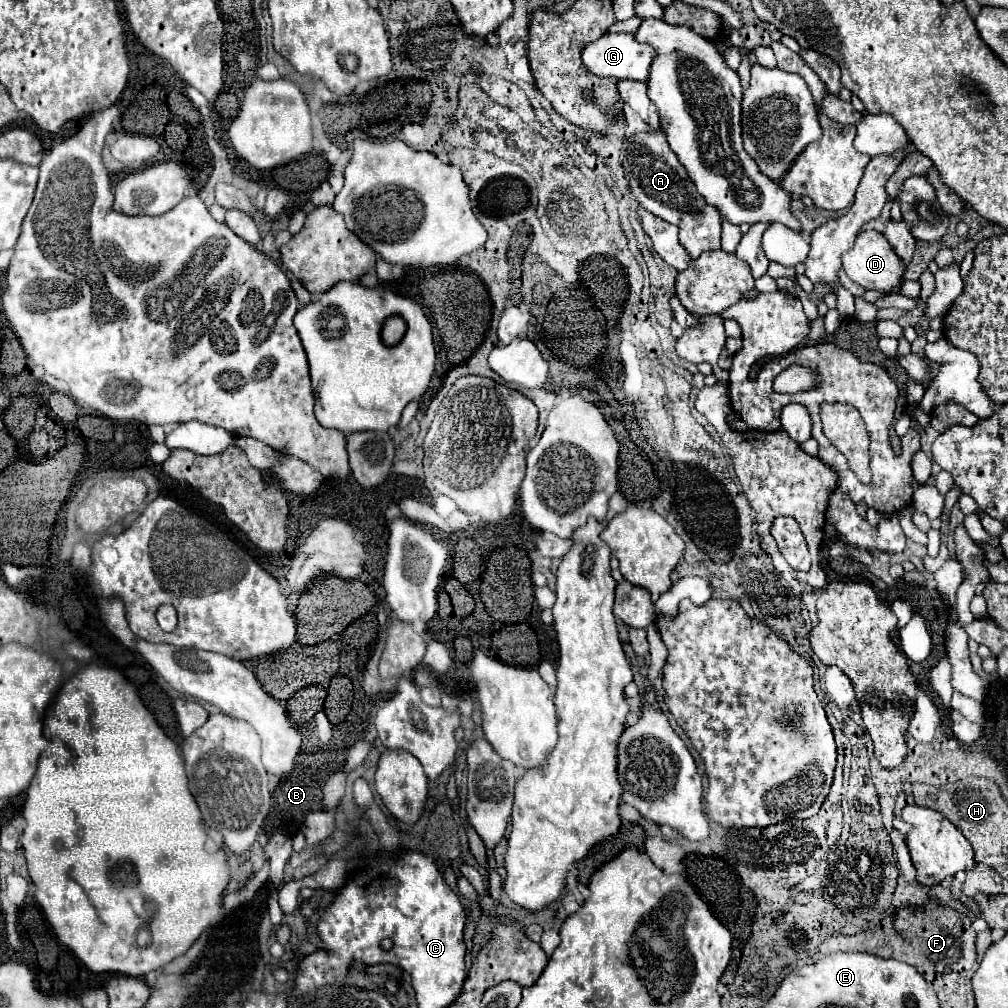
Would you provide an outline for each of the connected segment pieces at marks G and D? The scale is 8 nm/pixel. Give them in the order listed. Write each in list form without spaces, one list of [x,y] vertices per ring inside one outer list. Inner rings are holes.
[[[604,34],[582,50],[582,64],[588,72],[616,80],[646,80],[652,58],[654,48],[650,48],[648,44],[638,44],[630,34]]]
[[[864,230],[858,234],[854,248],[842,256],[842,266],[850,276],[850,280],[860,284],[864,290],[878,290],[886,294],[900,292],[906,274],[906,266],[902,264],[902,260],[898,260],[898,254],[890,248],[884,234],[876,230]]]

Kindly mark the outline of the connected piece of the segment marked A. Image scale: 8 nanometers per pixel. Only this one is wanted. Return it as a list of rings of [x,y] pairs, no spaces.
[[[664,132],[640,134],[630,140],[628,156],[624,162],[626,178],[630,182],[630,190],[638,204],[652,212],[654,216],[676,224],[680,228],[680,244],[690,252],[692,258],[698,258],[702,252],[720,250],[720,214],[716,208],[708,206],[704,198],[696,192],[690,182],[684,166],[678,162],[676,154],[670,150]]]

